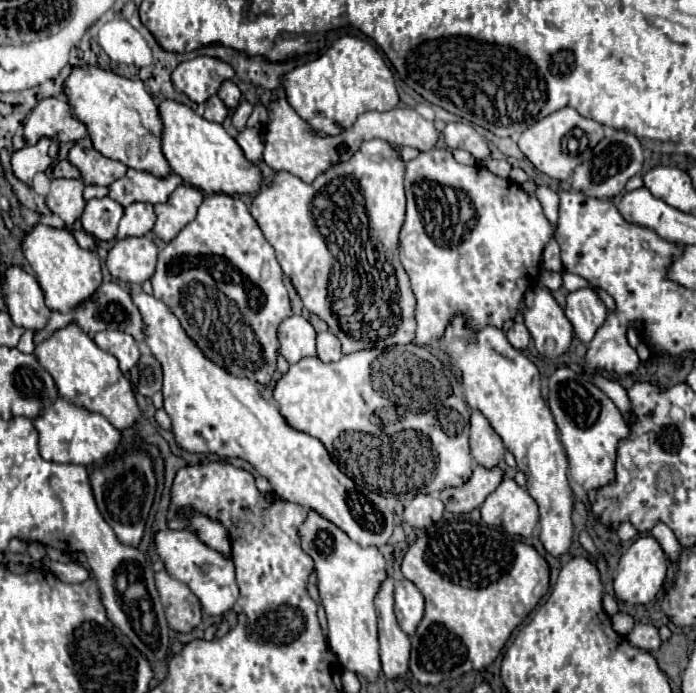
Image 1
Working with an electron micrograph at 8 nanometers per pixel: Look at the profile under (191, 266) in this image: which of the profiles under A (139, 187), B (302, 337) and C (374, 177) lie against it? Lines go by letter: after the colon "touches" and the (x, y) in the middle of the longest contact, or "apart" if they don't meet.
A: apart
B: touches (277, 329)
C: touches (269, 244)

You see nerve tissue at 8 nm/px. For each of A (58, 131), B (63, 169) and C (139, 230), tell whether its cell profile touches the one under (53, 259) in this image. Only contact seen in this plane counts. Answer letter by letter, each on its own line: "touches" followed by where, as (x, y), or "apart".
A: apart
B: apart
C: apart

